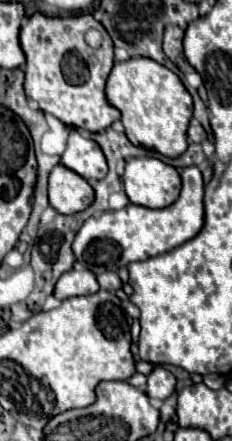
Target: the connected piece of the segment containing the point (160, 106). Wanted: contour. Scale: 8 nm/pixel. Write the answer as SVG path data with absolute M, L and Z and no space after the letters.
M149 57L115 61L105 93L109 103L121 111L125 135L133 145L155 149L165 157L179 157L187 149L187 125L193 115L193 99L171 69Z

